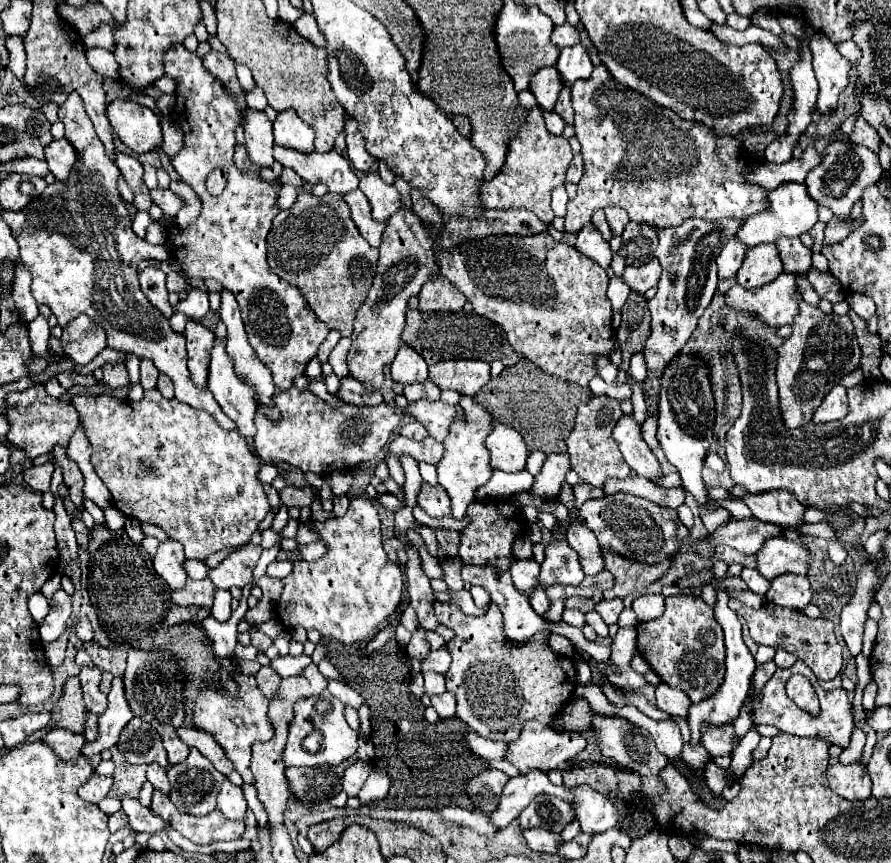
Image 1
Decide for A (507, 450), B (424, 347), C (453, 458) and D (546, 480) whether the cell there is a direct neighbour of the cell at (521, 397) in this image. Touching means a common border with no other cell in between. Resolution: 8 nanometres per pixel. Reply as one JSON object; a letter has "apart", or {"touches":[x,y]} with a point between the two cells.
{"A":{"touches":[518,431]},"B":{"touches":[515,363]},"C":{"touches":[485,407]},"D":{"touches":[556,453]}}

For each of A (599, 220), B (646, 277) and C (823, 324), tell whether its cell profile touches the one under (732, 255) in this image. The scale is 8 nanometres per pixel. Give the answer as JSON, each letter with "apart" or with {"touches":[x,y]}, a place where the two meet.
{"A":"apart","B":"apart","C":"apart"}

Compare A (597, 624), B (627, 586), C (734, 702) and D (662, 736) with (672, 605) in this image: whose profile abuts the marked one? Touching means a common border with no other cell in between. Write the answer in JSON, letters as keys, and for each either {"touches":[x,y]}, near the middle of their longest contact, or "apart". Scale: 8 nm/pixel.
{"A":"apart","B":"apart","C":{"touches":[724,658]},"D":"apart"}

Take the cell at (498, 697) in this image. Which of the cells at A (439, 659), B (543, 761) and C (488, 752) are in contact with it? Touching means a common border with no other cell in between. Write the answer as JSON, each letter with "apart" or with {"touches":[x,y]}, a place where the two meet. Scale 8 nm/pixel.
{"A":{"touches":[450,659]},"B":{"touches":[528,722]},"C":{"touches":[486,738]}}

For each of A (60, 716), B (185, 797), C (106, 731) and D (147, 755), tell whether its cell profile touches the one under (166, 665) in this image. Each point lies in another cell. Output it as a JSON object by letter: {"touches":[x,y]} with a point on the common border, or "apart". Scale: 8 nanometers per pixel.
{"A":"apart","B":{"touches":[182,760]},"C":{"touches":[126,698]},"D":{"touches":[158,733]}}

